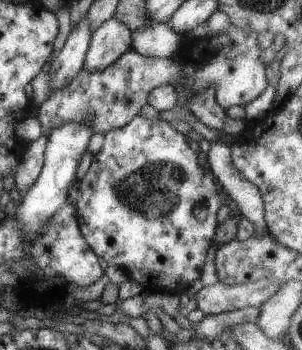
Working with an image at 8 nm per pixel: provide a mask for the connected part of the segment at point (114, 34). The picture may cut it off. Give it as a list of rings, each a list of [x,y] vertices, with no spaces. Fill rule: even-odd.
[[[108,18],[95,30],[92,30],[81,69],[100,71],[111,64],[120,54],[129,50],[131,44],[132,31],[117,19]]]

